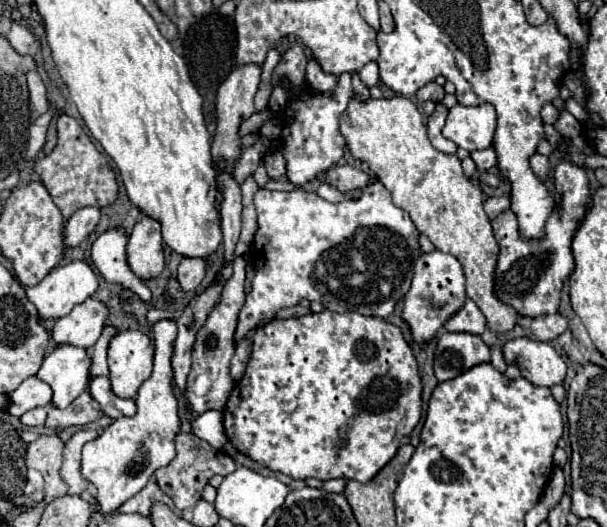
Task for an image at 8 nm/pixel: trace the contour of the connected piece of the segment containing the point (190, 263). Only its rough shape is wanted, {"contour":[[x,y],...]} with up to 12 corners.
{"contour":[[184,257],[178,281],[184,291],[196,291],[206,275],[202,257]]}

